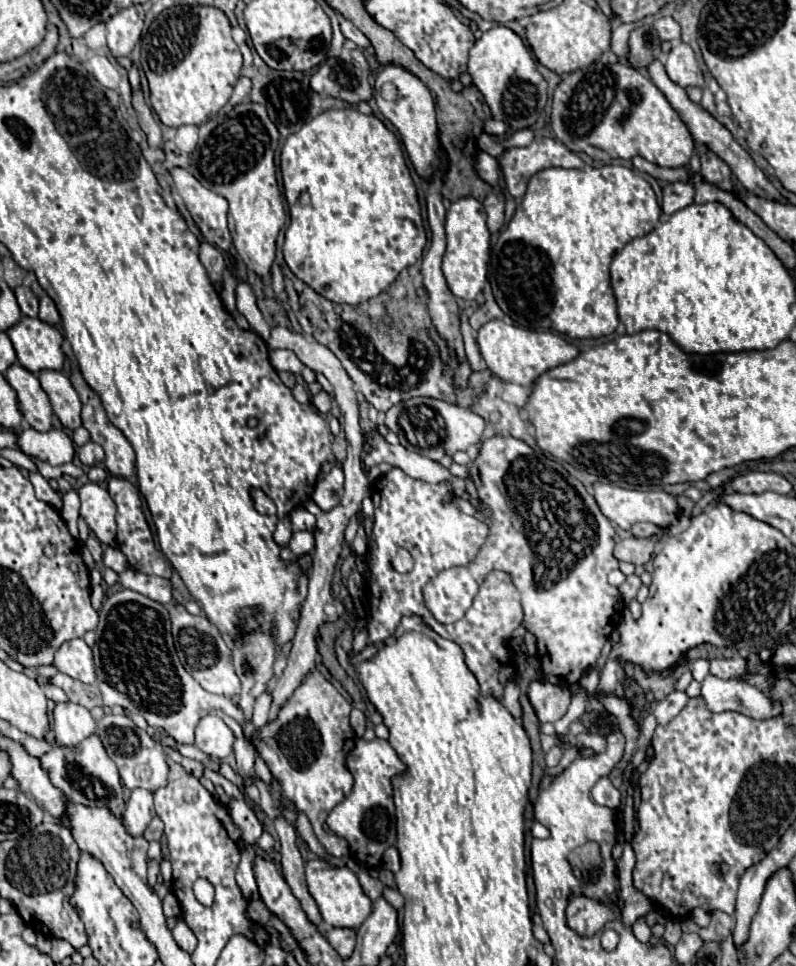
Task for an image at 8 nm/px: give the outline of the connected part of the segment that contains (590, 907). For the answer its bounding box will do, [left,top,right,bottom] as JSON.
[566,897,622,935]

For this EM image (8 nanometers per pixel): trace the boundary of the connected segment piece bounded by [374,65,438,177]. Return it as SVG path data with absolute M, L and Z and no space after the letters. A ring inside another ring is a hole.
M384 65L376 79L376 85L374 85L374 99L376 99L382 115L402 135L402 143L404 143L408 157L410 157L412 165L416 167L418 175L428 177L434 171L432 163L434 163L436 149L438 149L436 109L434 109L434 99L432 99L430 89L426 89L426 85L422 85L422 81L418 81L418 77L414 77L410 71L402 69L400 65ZM388 87L392 89L392 97L384 97L384 91Z

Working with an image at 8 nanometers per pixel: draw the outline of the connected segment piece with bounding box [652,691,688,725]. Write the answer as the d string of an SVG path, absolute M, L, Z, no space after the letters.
M672 691L666 699L662 699L662 701L658 701L654 705L654 711L652 713L654 713L654 717L658 719L660 725L666 725L666 723L670 723L686 707L686 703L688 703L686 693Z

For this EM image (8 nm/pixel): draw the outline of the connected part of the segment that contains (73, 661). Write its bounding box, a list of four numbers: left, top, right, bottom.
[54,639,96,685]

